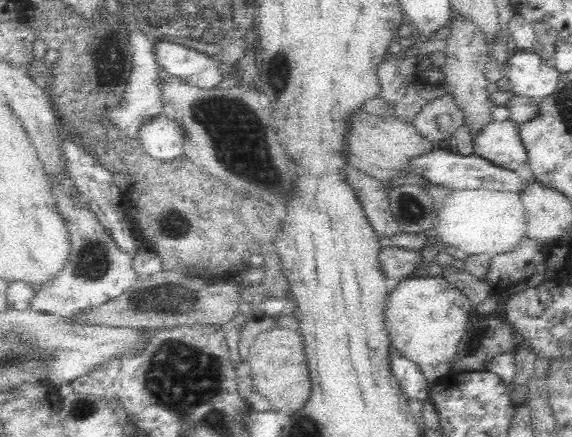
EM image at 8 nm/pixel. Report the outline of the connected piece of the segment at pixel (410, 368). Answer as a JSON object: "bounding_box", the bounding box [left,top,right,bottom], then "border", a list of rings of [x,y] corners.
{"bounding_box":[390,348,432,400],"border":[[[392,348],[390,352],[393,376],[408,398],[426,400],[430,397],[432,384],[428,383],[420,367],[411,360],[402,357]]]}

